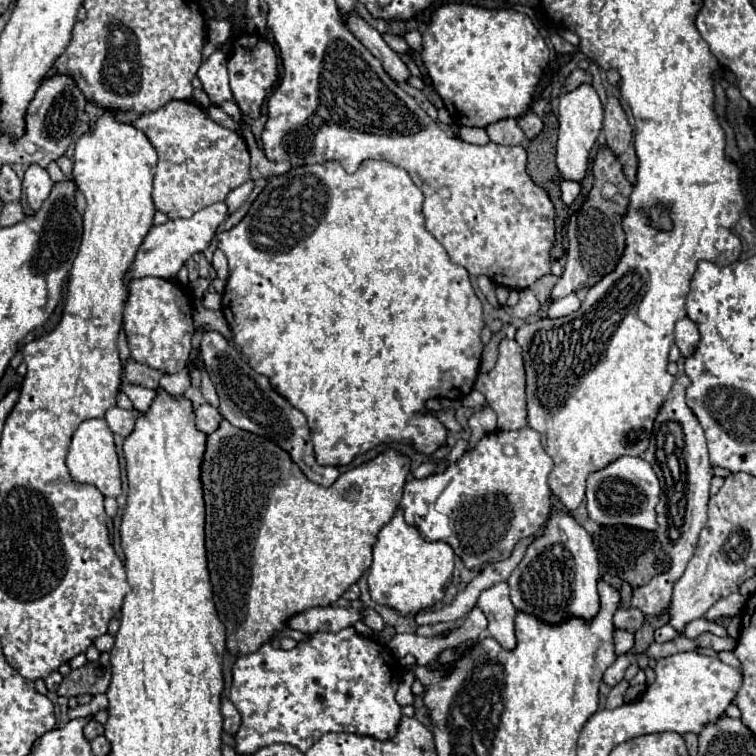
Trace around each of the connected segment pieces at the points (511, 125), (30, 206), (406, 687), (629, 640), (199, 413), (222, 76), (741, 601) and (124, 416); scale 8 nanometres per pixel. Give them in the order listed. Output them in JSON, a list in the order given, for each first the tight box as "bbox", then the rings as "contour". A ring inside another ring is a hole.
[{"bbox":[486,118,526,146],"contour":[[[506,118],[506,120],[494,122],[494,124],[486,126],[486,132],[488,132],[492,142],[504,144],[504,146],[520,146],[526,140],[524,132],[518,128],[514,118]]]},{"bbox":[20,164,54,216],"contour":[[[32,164],[22,180],[22,196],[20,196],[20,204],[26,216],[34,216],[34,212],[38,212],[38,208],[44,204],[46,196],[50,194],[54,182],[50,180],[48,172],[36,164]]]},{"bbox":[396,672,414,706],"contour":[[[406,672],[406,674],[408,674],[408,676],[402,680],[402,684],[400,684],[400,688],[398,688],[398,694],[396,694],[396,700],[400,702],[400,706],[412,704],[412,692],[410,692],[410,688],[412,688],[414,676],[412,676],[412,672]]]},{"bbox":[614,630,634,654],"contour":[[[616,630],[614,638],[616,638],[616,652],[618,654],[626,654],[634,646],[634,634],[630,634],[630,632]]]},{"bbox":[194,404,222,434],"contour":[[[210,404],[198,406],[194,414],[196,414],[196,426],[198,426],[198,430],[202,430],[204,434],[216,432],[216,430],[218,430],[218,424],[222,422],[220,412],[218,412],[214,406],[210,406]]]},{"bbox":[198,48,234,106],"contour":[[[218,48],[206,62],[202,62],[202,66],[198,68],[198,78],[214,106],[220,106],[222,102],[234,102],[228,84],[226,54],[222,52],[222,48]]]},{"bbox":[708,592,747,620],"contour":[[[734,592],[728,598],[718,600],[710,610],[708,610],[708,620],[716,620],[724,617],[734,617],[745,610],[747,598]]]},{"bbox":[106,406,140,438],"contour":[[[114,406],[106,412],[106,422],[108,422],[108,428],[114,434],[120,434],[120,436],[126,438],[132,432],[134,422],[136,422],[138,416],[140,416],[138,410],[122,410],[122,408]]]}]

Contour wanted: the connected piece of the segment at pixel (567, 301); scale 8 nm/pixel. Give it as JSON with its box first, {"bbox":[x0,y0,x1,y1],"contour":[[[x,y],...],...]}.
{"bbox":[548,294,580,318],"contour":[[[570,294],[570,296],[564,296],[560,300],[554,300],[550,304],[550,310],[548,310],[548,318],[560,318],[560,316],[568,316],[572,312],[576,312],[580,308],[580,300],[576,294]]]}

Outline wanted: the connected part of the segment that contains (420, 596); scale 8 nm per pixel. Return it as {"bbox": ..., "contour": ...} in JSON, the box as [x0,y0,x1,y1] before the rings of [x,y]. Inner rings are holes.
{"bbox":[368,510,454,616],"contour":[[[402,510],[380,530],[374,544],[374,560],[368,574],[370,596],[376,604],[388,606],[402,616],[416,616],[444,598],[446,582],[452,578],[454,552],[446,542],[426,542],[414,526],[404,522]]]}

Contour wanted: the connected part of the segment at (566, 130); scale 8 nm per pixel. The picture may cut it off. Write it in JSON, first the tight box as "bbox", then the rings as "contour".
{"bbox":[556,84,602,182],"contour":[[[588,84],[578,86],[576,90],[560,96],[560,112],[558,112],[558,142],[556,142],[556,166],[560,176],[570,182],[582,182],[588,170],[590,150],[602,128],[602,104],[596,90]]]}

